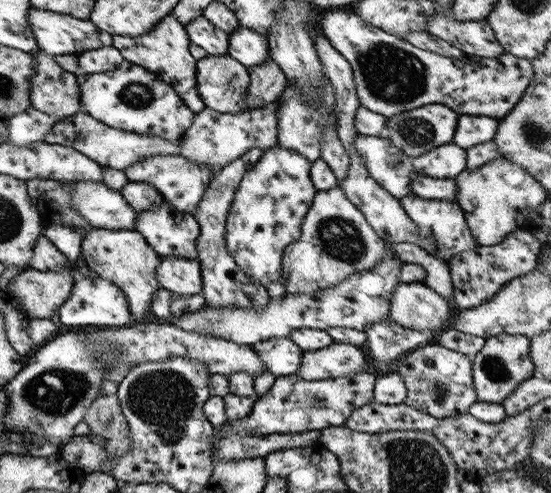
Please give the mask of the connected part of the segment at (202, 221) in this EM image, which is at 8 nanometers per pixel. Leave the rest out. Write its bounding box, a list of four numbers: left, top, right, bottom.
[191,148,270,309]

